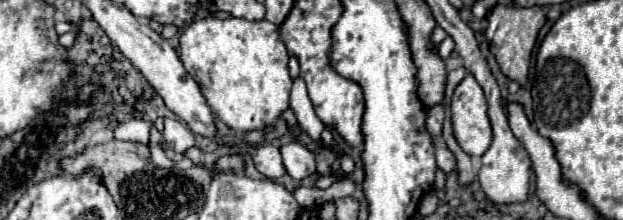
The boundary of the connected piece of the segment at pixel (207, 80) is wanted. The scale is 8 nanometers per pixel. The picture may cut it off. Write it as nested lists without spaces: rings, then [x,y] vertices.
[[[198,17],[180,35],[178,47],[180,61],[186,71],[196,79],[210,109],[236,133],[248,133],[252,129],[264,129],[272,125],[280,113],[288,107],[288,93],[292,87],[288,71],[288,51],[278,37],[278,25],[262,19],[218,19],[218,17]]]

